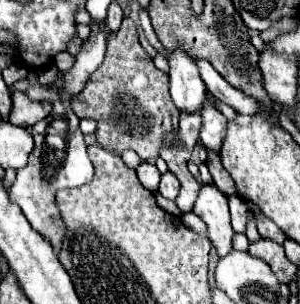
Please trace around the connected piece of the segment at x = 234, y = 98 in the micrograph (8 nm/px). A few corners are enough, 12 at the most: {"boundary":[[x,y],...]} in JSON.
{"boundary":[[207,60],[197,68],[217,100],[243,114],[259,114],[261,106],[221,78]]}

